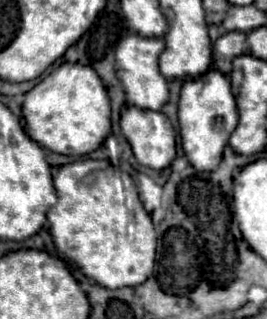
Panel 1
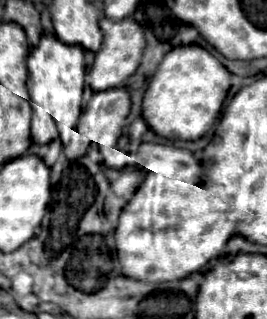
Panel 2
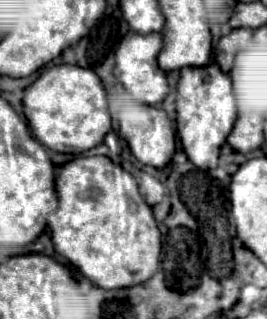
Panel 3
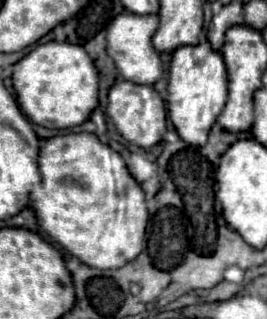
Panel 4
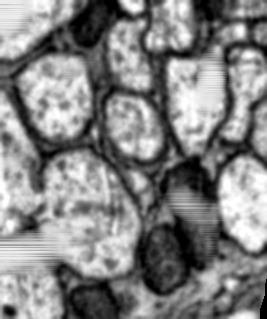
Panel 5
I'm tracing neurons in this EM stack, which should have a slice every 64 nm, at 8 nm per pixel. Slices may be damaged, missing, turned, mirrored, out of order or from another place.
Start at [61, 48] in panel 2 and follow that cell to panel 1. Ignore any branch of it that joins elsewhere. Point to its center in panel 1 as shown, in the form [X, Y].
[202, 101]

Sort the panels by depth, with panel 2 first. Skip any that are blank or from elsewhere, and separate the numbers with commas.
2, 5, 4, 3, 1

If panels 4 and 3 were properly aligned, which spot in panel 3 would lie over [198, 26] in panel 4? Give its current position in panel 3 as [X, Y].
[205, 44]

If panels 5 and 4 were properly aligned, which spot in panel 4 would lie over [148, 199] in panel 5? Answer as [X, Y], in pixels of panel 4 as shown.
[153, 182]

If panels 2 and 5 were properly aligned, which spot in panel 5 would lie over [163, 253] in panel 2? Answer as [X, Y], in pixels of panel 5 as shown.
[100, 246]

